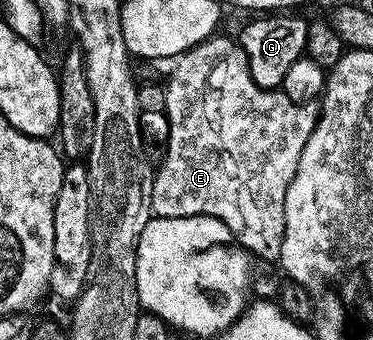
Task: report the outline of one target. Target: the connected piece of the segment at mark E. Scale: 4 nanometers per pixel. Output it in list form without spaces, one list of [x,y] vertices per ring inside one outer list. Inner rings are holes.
[[[221,34],[204,39],[180,56],[172,64],[174,67],[169,75],[169,84],[164,84],[166,103],[163,111],[169,119],[170,133],[166,141],[165,156],[153,176],[152,214],[158,219],[196,215],[215,217],[223,221],[227,229],[231,229],[237,242],[250,256],[277,261],[280,260],[283,249],[287,189],[295,177],[295,169],[299,169],[303,145],[307,145],[307,137],[311,137],[317,124],[319,107],[316,102],[291,101],[291,97],[287,97],[280,89],[255,85],[249,72],[247,53],[241,48],[240,42]],[[233,161],[241,161],[241,169],[255,171],[255,179],[253,175],[243,173],[241,181],[233,181],[233,175],[239,173],[231,171],[233,165],[225,165]]]

